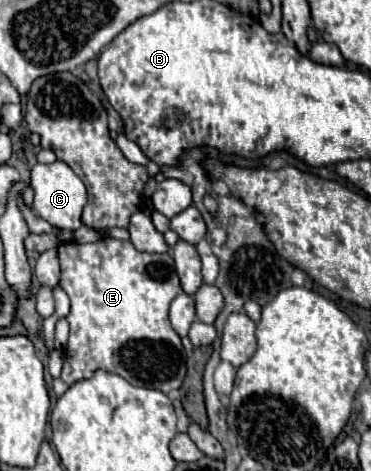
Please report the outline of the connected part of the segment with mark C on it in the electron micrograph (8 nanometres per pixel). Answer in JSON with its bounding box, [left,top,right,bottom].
[31,160,87,232]

